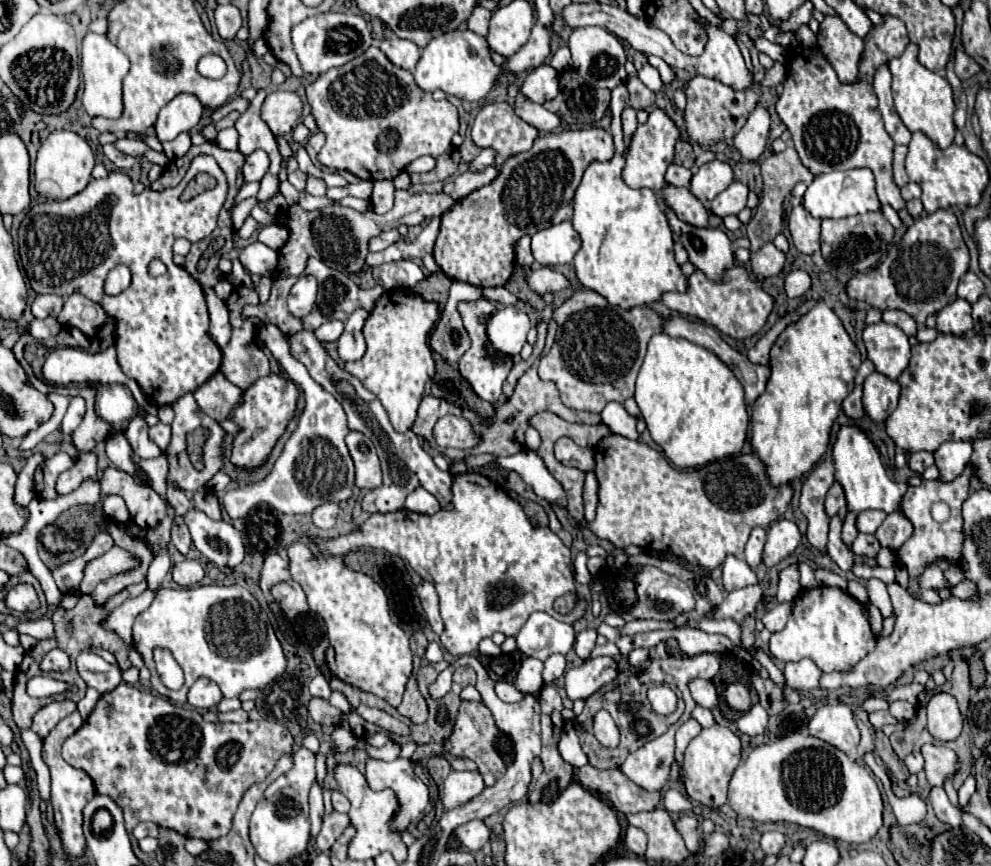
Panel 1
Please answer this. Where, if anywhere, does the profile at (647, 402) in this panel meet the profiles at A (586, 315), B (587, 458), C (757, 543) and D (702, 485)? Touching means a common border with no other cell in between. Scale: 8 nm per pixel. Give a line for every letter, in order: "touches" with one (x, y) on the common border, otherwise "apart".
A: touches (643, 360)
B: apart
C: apart
D: touches (697, 466)

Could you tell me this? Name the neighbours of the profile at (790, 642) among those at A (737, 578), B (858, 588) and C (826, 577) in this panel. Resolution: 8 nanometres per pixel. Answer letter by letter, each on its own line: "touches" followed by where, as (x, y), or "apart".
A: apart
B: touches (853, 596)
C: touches (832, 585)

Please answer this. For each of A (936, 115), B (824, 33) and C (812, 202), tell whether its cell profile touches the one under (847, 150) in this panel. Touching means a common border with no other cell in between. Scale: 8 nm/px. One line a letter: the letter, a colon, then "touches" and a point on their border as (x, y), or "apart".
A: touches (899, 54)
B: touches (833, 66)
C: touches (857, 167)

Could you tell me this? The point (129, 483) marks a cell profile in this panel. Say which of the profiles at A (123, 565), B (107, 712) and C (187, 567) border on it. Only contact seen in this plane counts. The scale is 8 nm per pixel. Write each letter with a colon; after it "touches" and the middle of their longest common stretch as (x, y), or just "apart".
A: apart
B: apart
C: apart

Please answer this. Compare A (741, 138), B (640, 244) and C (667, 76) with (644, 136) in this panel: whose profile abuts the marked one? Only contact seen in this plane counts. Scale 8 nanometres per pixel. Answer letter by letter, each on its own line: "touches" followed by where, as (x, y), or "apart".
A: apart
B: touches (625, 182)
C: apart

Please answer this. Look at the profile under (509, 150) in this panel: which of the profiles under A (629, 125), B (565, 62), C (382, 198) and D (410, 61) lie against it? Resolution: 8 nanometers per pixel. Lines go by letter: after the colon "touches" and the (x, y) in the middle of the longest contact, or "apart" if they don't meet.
A: apart
B: apart
C: apart
D: apart

